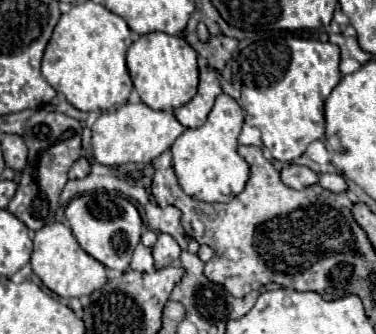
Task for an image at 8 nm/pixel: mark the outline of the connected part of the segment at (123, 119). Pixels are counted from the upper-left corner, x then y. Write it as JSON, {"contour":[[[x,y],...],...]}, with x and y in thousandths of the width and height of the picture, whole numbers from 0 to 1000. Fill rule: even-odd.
{"contour":[[[383,305],[324,311],[309,329],[271,335],[271,347],[245,371],[245,455],[250,479],[277,497],[324,497],[324,491],[388,491],[410,467],[426,467],[447,449],[463,419],[495,383],[473,371],[468,347],[441,329],[404,329]]]}

